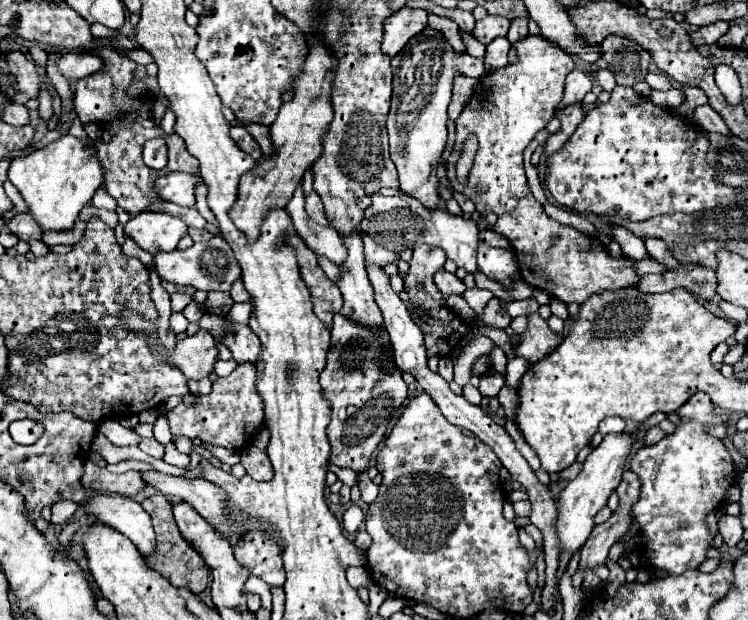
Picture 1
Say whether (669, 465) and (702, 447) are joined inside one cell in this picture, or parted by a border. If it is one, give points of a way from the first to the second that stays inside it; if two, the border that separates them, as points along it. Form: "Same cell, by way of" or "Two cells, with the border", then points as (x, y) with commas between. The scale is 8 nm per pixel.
Same cell, by way of (686, 456)

